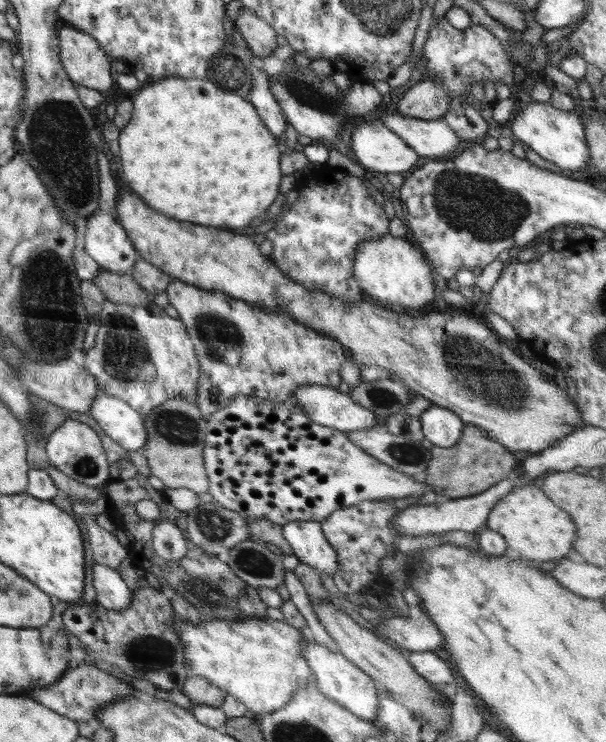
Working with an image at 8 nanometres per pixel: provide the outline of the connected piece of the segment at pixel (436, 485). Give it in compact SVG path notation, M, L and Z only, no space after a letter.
M472 423L465 425L460 440L454 446L442 448L434 445L430 448L430 455L430 464L422 477L434 497L447 500L480 494L508 477L516 466L512 451L490 438L487 430Z

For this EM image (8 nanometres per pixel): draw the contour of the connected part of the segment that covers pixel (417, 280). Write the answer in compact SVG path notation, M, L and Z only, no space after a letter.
M388 232L386 237L360 242L352 262L352 272L363 292L370 294L377 304L412 313L435 307L436 289L432 267L410 237L395 238Z

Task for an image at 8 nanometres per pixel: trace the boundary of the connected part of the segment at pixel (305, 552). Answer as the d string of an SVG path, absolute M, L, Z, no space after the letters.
M290 522L282 526L282 534L299 562L312 568L318 575L334 577L340 569L338 554L326 540L320 522Z

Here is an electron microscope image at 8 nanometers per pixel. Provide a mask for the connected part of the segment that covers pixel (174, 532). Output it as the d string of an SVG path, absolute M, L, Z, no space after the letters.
M173 520L160 522L151 531L151 542L156 555L167 561L185 557L186 540Z

